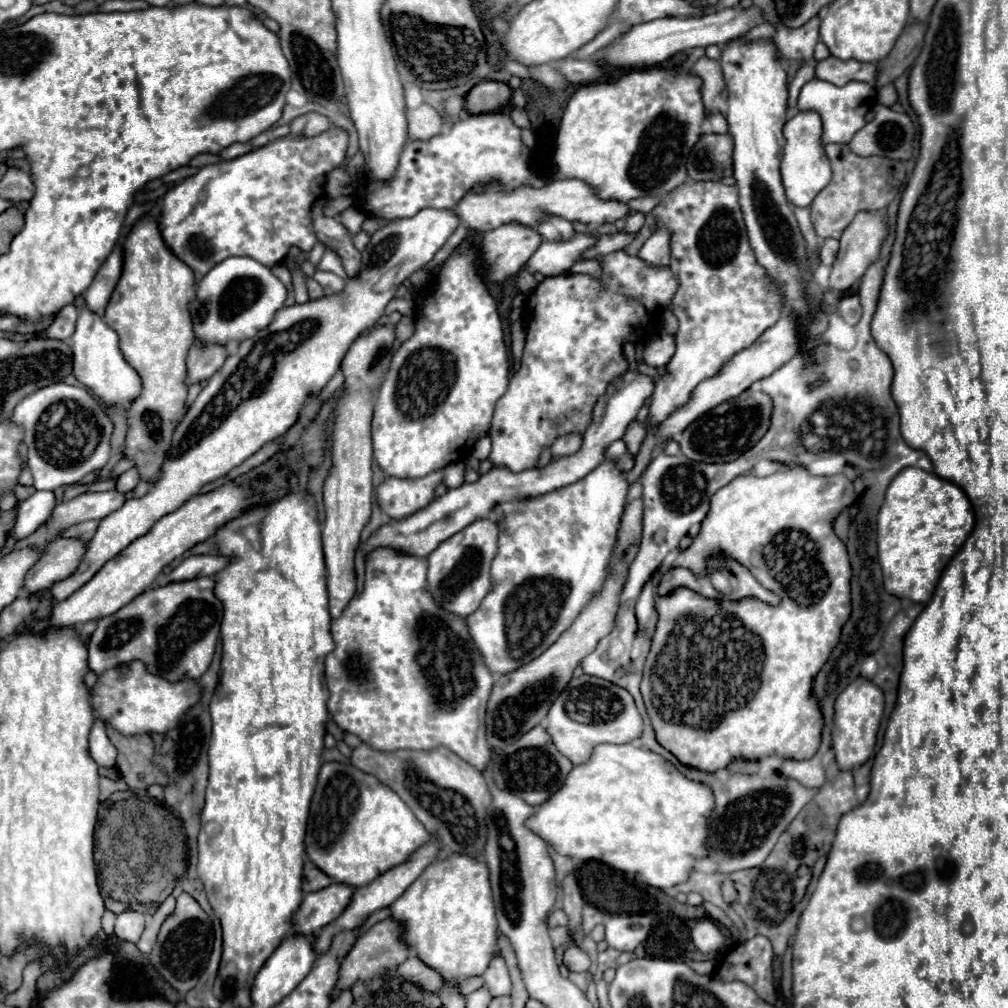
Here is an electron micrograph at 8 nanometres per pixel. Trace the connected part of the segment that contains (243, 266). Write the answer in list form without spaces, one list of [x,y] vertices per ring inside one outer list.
[[[228,257],[208,271],[196,283],[196,299],[188,303],[196,341],[204,345],[228,345],[228,341],[246,341],[266,329],[276,311],[284,309],[286,287],[272,271],[250,257]]]

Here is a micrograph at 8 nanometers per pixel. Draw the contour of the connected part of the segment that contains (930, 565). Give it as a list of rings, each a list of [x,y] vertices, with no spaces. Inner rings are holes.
[[[920,467],[902,469],[890,483],[884,505],[878,513],[878,561],[884,575],[884,589],[900,599],[906,597],[916,603],[928,603],[942,575],[942,569],[956,555],[958,545],[966,541],[972,527],[974,527],[972,505],[958,485],[938,479],[938,475],[928,473]]]

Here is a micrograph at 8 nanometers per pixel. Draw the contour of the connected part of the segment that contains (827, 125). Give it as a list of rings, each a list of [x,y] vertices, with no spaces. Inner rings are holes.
[[[812,79],[808,81],[798,97],[798,111],[816,111],[822,117],[822,143],[848,143],[858,129],[866,125],[864,115],[870,109],[870,97],[874,95],[876,89],[872,89],[870,83],[862,81],[850,81],[844,87],[828,85],[826,81]]]

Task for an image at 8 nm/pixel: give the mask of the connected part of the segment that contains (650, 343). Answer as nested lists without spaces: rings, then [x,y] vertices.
[[[658,333],[656,337],[646,341],[642,357],[644,357],[646,365],[658,367],[658,365],[666,365],[670,361],[672,353],[674,353],[674,339],[666,333]]]

